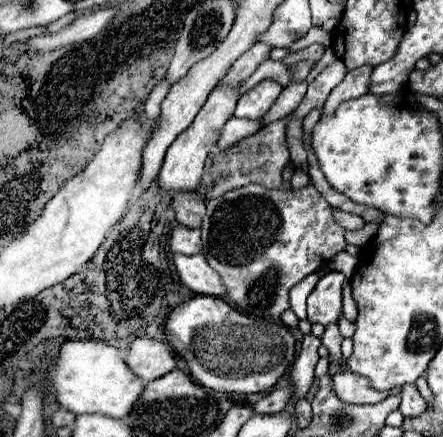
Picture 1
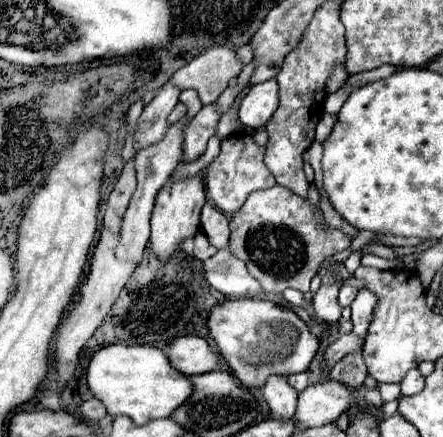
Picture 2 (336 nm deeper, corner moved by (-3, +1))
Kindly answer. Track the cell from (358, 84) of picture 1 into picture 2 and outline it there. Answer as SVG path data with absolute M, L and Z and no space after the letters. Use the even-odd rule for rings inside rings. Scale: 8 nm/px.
M313 182L309 184L307 198L297 194L277 194L277 186L251 192L241 210L231 216L229 228L229 252L245 262L265 294L281 294L285 288L309 292L309 282L319 266L351 244L351 238L345 232L325 222Z

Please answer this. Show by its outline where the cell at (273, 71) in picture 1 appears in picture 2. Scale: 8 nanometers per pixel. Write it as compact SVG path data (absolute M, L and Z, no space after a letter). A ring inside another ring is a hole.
M207 104L207 106L203 106L203 108L197 112L197 116L187 124L185 142L183 142L183 152L185 152L183 162L197 160L197 158L205 152L207 140L215 134L219 116L221 116L221 114L219 114L217 104Z

